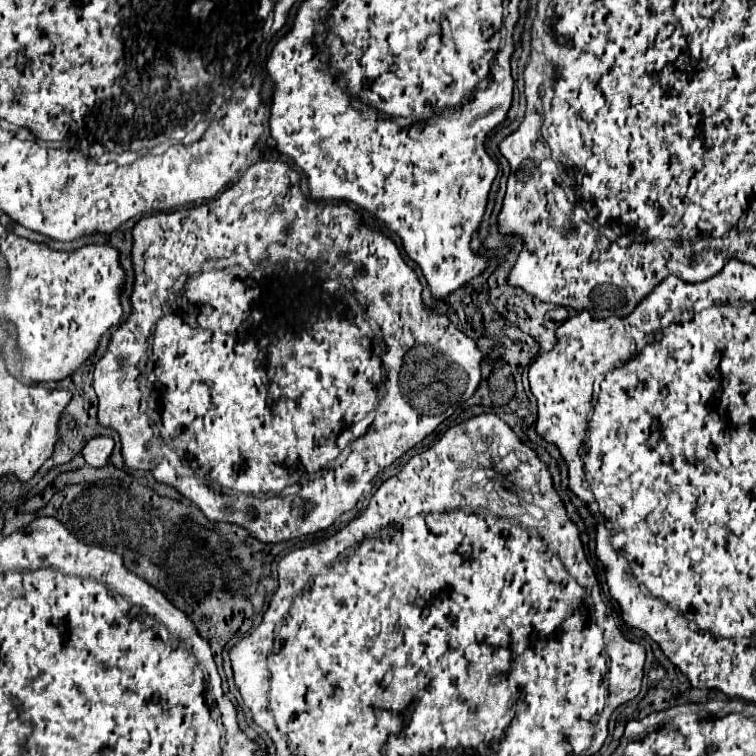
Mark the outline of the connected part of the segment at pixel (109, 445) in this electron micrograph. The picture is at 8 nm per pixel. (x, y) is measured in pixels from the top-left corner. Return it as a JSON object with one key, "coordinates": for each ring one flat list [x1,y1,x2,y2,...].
{"coordinates":[[93,437,85,449,83,449,83,457,87,461,87,465,91,467,105,467,109,461,109,455,113,451,113,439,111,437]]}

